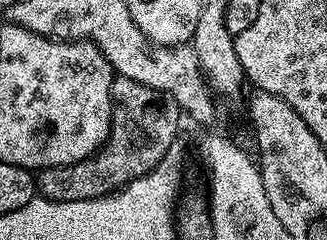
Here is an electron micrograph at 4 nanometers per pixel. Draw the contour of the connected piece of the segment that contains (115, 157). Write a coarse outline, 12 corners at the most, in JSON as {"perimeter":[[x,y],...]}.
{"perimeter":[[115,77],[95,154],[37,171],[57,202],[103,198],[175,145],[176,100]]}

